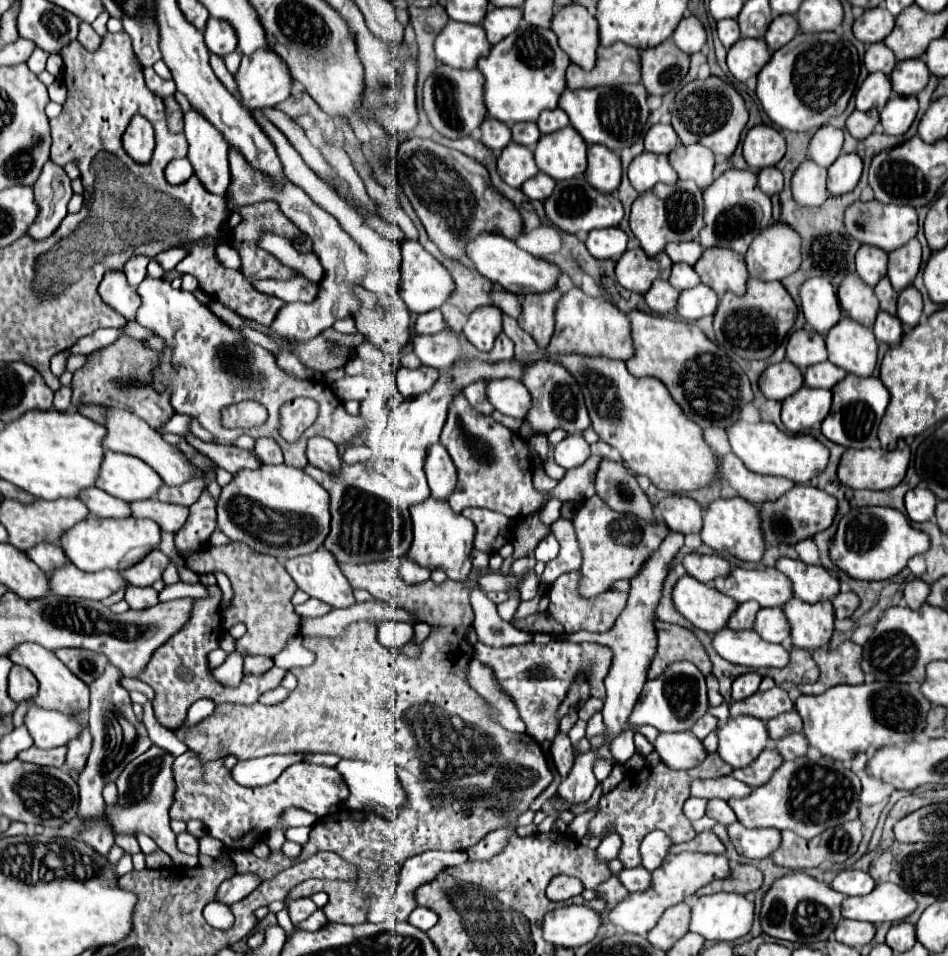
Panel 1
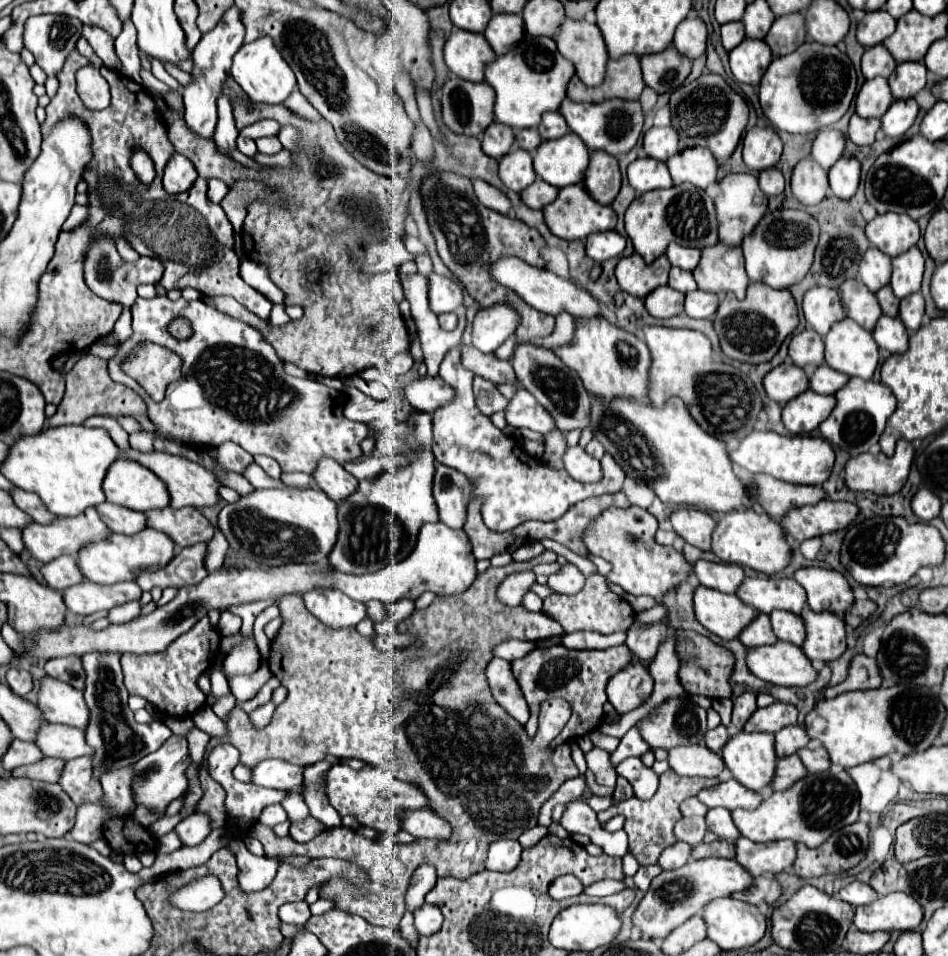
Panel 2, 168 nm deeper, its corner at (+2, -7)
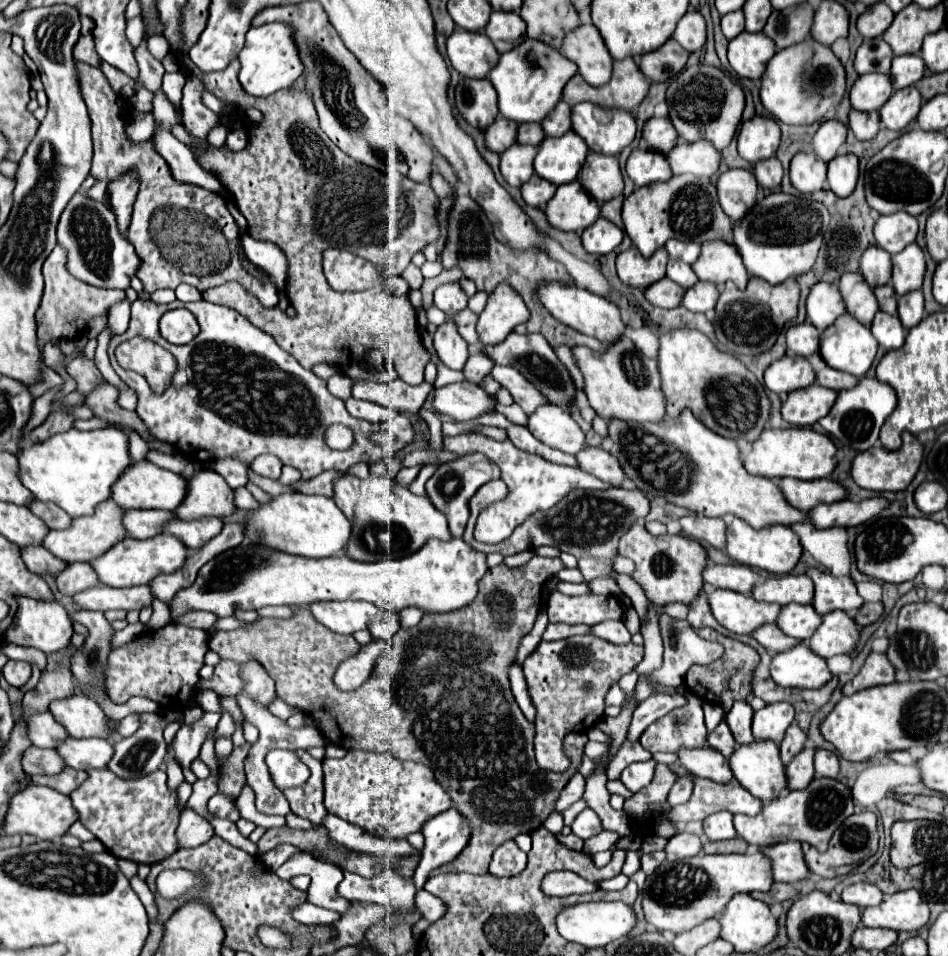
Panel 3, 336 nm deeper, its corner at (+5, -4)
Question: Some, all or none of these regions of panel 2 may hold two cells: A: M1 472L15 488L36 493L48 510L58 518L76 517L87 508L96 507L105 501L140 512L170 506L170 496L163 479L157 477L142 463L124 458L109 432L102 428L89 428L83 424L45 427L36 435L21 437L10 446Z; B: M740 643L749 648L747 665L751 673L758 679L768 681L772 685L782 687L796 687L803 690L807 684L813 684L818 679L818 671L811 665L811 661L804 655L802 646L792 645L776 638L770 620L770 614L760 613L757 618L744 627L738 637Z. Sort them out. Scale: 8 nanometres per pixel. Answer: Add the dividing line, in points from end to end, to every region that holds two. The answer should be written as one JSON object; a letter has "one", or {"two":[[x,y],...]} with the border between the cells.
{"A":{"two":[[120,454],[108,467],[101,485],[106,500]]},"B":{"two":[[777,639],[771,644],[762,644],[749,648]]}}

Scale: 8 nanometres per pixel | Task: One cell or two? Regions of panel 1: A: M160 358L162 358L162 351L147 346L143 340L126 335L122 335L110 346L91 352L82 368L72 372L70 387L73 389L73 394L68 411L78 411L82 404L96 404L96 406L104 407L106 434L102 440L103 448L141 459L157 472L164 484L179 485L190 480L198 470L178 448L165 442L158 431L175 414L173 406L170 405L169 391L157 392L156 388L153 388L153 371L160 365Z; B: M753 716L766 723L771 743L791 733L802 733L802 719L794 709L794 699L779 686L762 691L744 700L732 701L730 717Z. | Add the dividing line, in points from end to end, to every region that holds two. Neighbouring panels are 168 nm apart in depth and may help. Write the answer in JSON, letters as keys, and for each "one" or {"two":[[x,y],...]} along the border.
{"A":{"two":[[104,407],[111,406],[127,409],[157,429]]},"B":{"two":[[793,709],[775,715],[765,722]]}}

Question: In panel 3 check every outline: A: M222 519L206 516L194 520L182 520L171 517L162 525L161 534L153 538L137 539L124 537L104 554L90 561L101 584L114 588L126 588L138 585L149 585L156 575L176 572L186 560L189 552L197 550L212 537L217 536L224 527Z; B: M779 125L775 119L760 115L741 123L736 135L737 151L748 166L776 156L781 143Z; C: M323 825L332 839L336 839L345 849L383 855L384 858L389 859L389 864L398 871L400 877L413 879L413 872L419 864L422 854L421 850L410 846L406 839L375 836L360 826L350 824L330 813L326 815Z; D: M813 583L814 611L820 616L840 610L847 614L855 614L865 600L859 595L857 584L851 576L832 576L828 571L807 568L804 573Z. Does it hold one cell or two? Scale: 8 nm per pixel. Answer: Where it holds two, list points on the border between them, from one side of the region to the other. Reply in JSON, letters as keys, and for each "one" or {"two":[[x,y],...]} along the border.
{"A":{"two":[[163,533],[171,533],[190,551]]},"B":"one","C":{"two":[[417,850],[408,855],[391,856],[388,858]]},"D":"one"}

